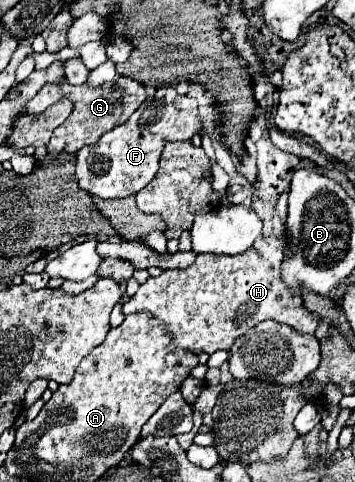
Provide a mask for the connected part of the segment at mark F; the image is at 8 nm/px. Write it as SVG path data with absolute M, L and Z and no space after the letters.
M174 86L158 88L142 106L118 128L106 132L96 144L80 148L76 160L76 178L82 190L98 198L126 198L142 190L158 172L158 160L168 142L190 140L200 132L198 102L180 96Z

